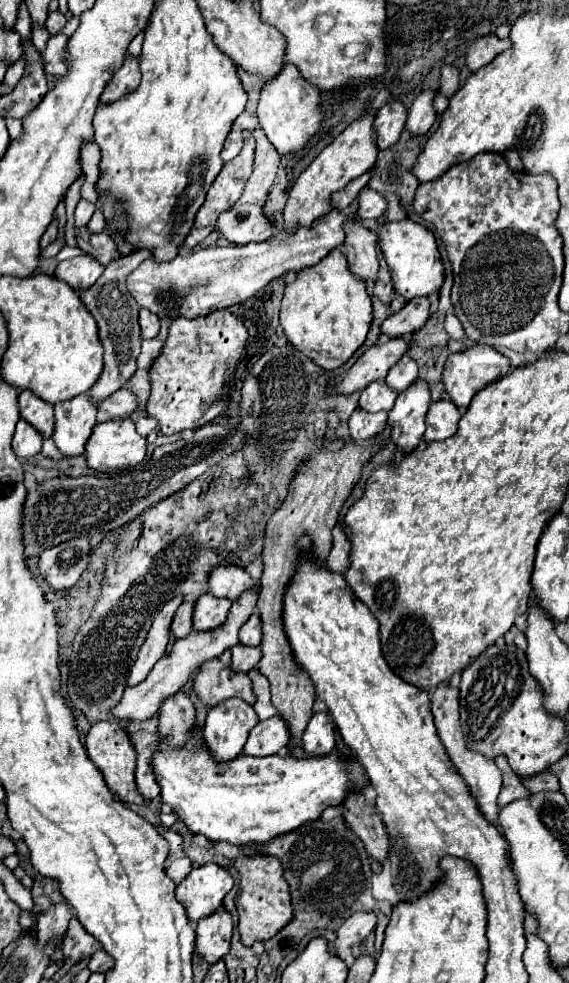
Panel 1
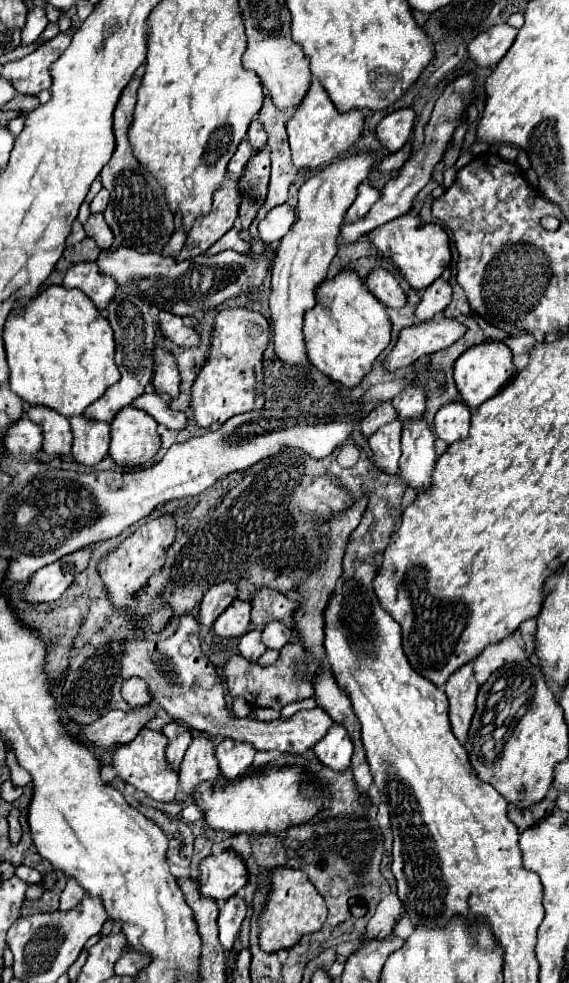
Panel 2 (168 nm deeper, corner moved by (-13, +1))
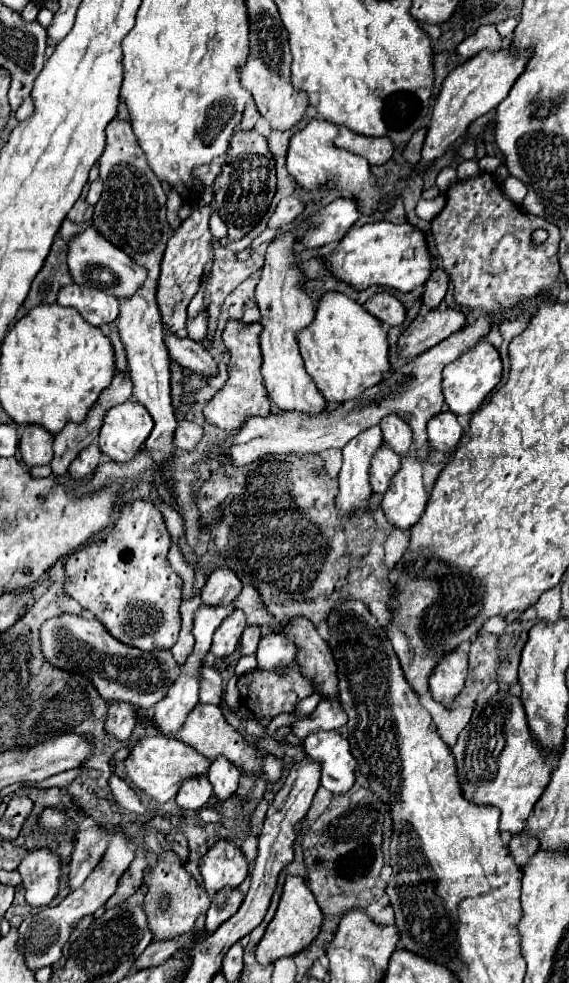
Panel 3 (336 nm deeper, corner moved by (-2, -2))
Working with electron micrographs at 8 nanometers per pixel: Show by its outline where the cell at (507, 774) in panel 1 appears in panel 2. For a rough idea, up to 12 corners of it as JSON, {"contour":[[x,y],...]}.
{"contour":[[507,803],[509,819],[519,827],[527,829],[535,823],[531,809],[519,809]]}

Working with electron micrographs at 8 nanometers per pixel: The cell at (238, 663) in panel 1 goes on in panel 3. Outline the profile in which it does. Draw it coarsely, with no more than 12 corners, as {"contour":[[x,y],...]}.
{"contour":[[246,626],[240,654],[256,654],[260,626]]}

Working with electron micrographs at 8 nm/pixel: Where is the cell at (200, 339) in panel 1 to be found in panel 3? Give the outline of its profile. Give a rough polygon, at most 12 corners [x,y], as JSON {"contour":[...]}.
{"contour":[[230,320],[228,382],[204,418],[236,432],[270,414],[262,384],[260,324]]}

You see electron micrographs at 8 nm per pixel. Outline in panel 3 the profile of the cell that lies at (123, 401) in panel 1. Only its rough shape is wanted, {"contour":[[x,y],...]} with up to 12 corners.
{"contour":[[182,420],[174,434],[180,450],[192,452],[202,440],[202,426]]}

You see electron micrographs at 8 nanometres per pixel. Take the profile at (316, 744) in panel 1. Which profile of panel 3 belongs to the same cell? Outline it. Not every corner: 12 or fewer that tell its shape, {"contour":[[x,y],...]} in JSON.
{"contour":[[334,730],[304,738],[306,756],[322,764],[322,786],[346,794],[356,758]]}

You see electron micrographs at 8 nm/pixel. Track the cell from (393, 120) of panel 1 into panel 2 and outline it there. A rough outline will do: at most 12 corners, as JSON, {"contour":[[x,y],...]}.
{"contour":[[399,109],[377,125],[379,141],[393,153],[413,131],[415,111]]}

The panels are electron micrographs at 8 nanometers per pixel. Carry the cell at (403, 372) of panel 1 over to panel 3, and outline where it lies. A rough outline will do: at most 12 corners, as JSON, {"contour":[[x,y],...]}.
{"contour":[[402,418],[380,422],[382,444],[400,456],[410,452],[412,430]]}

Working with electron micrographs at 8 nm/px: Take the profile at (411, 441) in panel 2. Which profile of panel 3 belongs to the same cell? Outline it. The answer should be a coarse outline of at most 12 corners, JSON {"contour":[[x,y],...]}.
{"contour":[[408,454],[392,478],[382,510],[398,530],[422,516],[428,494],[422,462]]}

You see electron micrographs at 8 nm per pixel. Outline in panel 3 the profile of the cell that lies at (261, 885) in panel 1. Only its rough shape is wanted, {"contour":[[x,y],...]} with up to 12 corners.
{"contour":[[288,876],[256,948],[260,964],[302,952],[322,912],[304,878]]}

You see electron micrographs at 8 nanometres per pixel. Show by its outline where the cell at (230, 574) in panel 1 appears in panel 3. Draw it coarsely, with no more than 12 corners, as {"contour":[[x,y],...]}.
{"contour":[[314,624],[284,630],[298,646],[302,674],[322,696],[338,694],[336,662]]}

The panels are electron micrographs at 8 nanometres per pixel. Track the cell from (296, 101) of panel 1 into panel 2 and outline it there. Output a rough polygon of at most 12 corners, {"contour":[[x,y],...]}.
{"contour":[[313,79],[287,127],[295,167],[333,161],[363,129]]}

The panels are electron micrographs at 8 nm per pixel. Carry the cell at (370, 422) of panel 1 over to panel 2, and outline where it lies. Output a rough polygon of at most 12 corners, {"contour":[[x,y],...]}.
{"contour":[[401,421],[381,425],[369,437],[375,463],[399,471]]}

